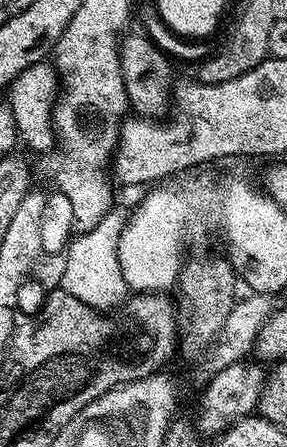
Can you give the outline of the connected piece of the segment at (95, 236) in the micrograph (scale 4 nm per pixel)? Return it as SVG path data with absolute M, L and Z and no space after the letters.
M114 205L106 213L106 217L102 217L102 221L94 225L94 229L79 232L67 244L63 252L66 269L63 270L59 290L70 293L70 297L78 297L78 301L97 309L119 308L129 298L130 292L118 261L118 237L128 222L129 214L127 206L124 208Z

